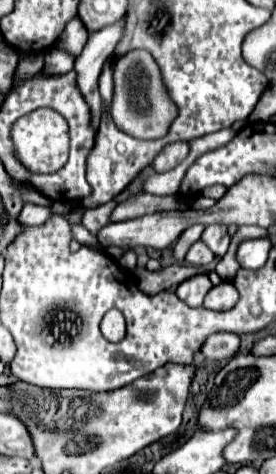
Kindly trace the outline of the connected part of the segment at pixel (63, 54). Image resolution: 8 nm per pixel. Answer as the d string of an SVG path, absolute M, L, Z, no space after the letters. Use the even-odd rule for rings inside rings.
M49 49L45 53L45 67L43 67L43 75L63 75L69 73L73 69L75 57L69 55L67 51L59 51L59 49Z

